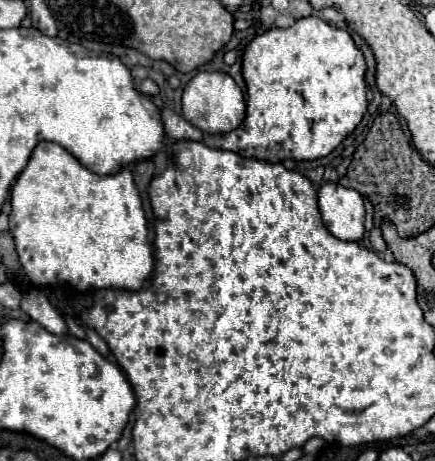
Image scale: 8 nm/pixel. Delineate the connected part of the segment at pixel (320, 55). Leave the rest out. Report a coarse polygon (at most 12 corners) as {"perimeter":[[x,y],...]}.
{"perimeter":[[319,17],[243,51],[247,115],[207,147],[329,155],[367,111],[365,59]]}

